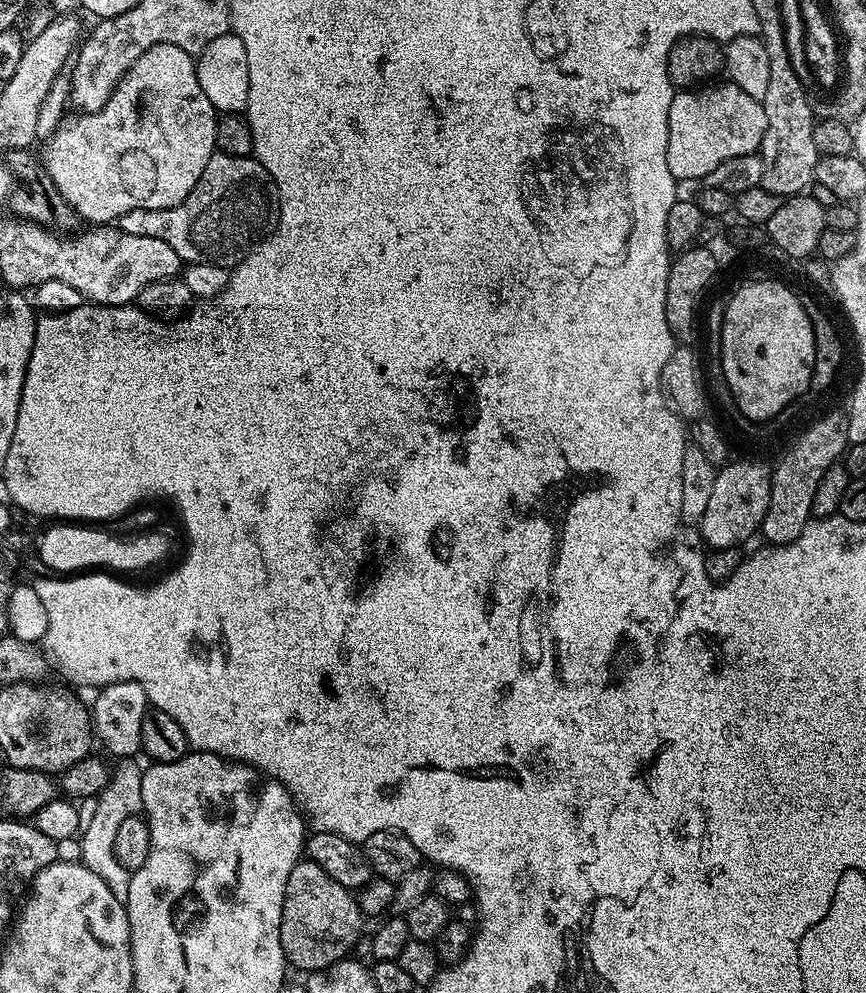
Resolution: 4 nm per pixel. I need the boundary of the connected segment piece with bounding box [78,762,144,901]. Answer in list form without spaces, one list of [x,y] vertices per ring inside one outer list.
[[[136,762],[117,764],[120,765],[111,769],[108,784],[97,796],[98,806],[91,827],[79,837],[79,859],[94,874],[98,874],[98,878],[102,878],[102,882],[106,882],[106,886],[110,886],[110,894],[114,894],[114,898],[127,901],[132,877],[126,870],[126,866],[122,866],[122,862],[118,862],[118,858],[114,854],[114,838],[118,835],[118,826],[122,826],[122,822],[126,822],[126,818],[141,815],[144,807],[142,778],[140,777],[142,768],[141,765],[136,765]]]

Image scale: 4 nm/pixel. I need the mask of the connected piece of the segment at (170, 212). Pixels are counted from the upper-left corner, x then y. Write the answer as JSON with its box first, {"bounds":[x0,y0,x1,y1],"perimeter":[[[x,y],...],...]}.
{"bounds":[118,150,274,266],"perimeter":[[[217,150],[206,162],[202,178],[198,178],[194,190],[181,204],[158,210],[130,210],[120,217],[118,226],[126,234],[162,238],[162,242],[166,242],[166,246],[170,246],[170,250],[174,250],[174,254],[178,254],[181,261],[232,266],[237,263],[241,254],[247,253],[265,235],[273,212],[274,185],[268,171],[252,156],[231,156]]]}

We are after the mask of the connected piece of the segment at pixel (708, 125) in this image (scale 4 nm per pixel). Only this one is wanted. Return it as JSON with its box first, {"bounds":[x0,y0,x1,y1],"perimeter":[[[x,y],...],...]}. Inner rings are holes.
{"bounds":[668,82,768,181],"perimeter":[[[712,82],[707,86],[696,86],[691,90],[680,90],[675,93],[670,102],[670,110],[668,111],[668,165],[670,166],[670,174],[675,176],[677,181],[696,180],[699,178],[707,178],[711,174],[714,166],[729,160],[734,156],[751,155],[757,151],[756,148],[768,136],[768,124],[766,114],[763,113],[761,101],[755,100],[750,94],[746,94],[746,90],[742,90],[738,85],[731,82],[723,82],[724,84],[716,84],[720,82]]]}

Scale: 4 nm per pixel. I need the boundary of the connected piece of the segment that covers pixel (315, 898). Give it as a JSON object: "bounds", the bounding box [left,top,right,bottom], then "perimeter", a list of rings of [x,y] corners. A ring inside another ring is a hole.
{"bounds":[280,858,366,974],"perimeter":[[[307,858],[301,859],[300,863],[290,870],[290,878],[286,882],[286,894],[282,906],[282,922],[280,923],[280,941],[284,951],[284,959],[289,965],[301,968],[304,974],[320,971],[321,968],[329,968],[349,955],[348,952],[360,940],[364,932],[366,917],[360,910],[357,897],[349,889],[344,888],[322,866],[318,866]]]}

